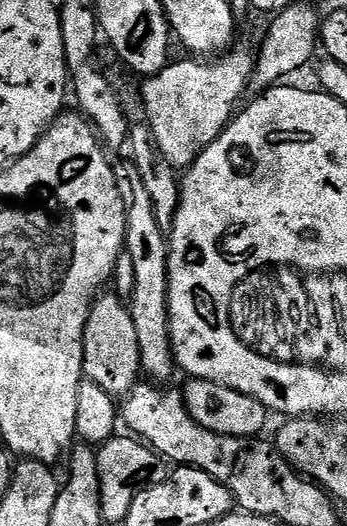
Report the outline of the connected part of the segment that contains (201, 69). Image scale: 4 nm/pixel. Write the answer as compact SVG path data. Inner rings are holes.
M236 48L209 60L212 61L209 65L204 59L173 60L161 73L147 78L143 82L144 90L139 90L156 149L176 171L187 170L212 141L217 141L237 112L240 96L249 92L254 53Z

